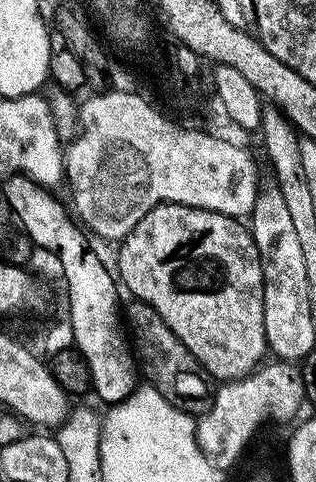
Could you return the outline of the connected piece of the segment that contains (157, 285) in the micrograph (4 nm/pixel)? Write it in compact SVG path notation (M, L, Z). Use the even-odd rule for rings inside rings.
M164 202L151 207L137 228L122 239L119 248L118 281L124 287L127 285L132 299L153 307L212 379L219 378L220 383L227 383L246 378L264 361L263 354L268 353L268 348L263 311L263 269L250 229L240 219L212 210Z

